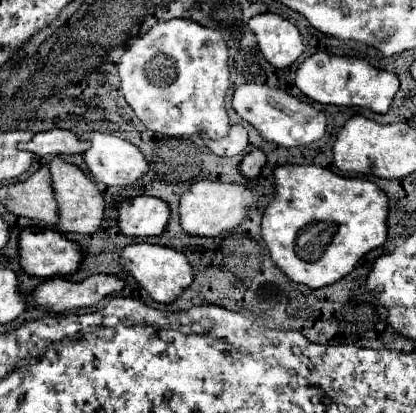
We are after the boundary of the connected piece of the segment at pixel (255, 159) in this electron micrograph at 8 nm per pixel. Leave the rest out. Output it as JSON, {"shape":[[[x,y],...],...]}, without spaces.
{"shape":[[[254,149],[248,155],[244,155],[242,163],[238,165],[238,171],[244,179],[256,179],[260,175],[260,169],[264,167],[264,163],[266,163],[264,153],[260,149]]]}

